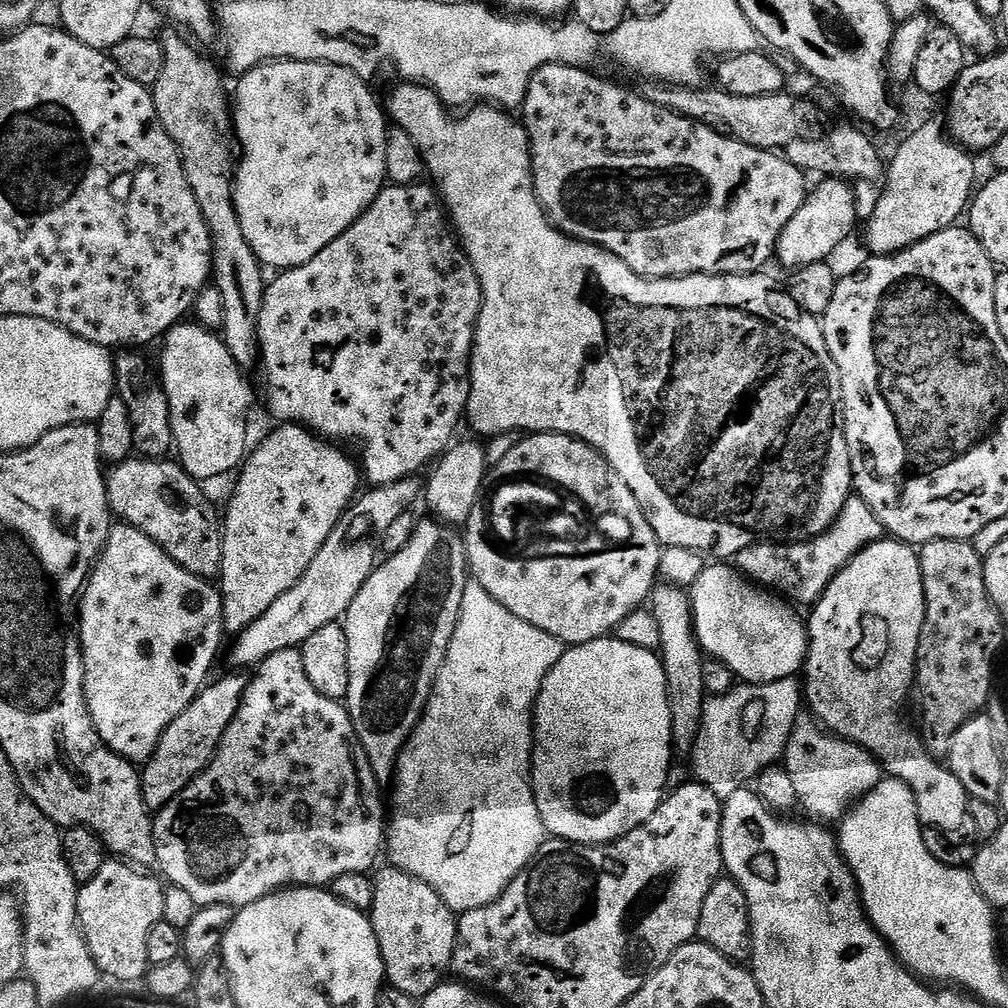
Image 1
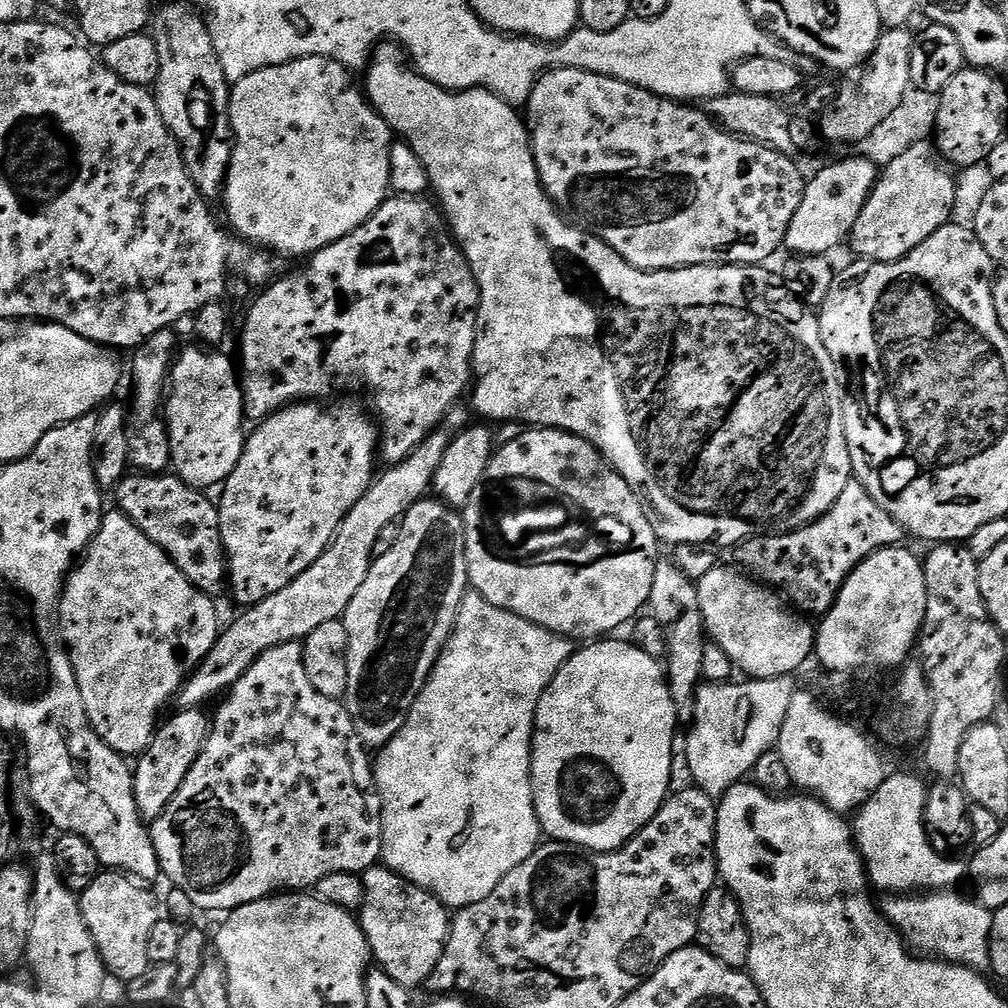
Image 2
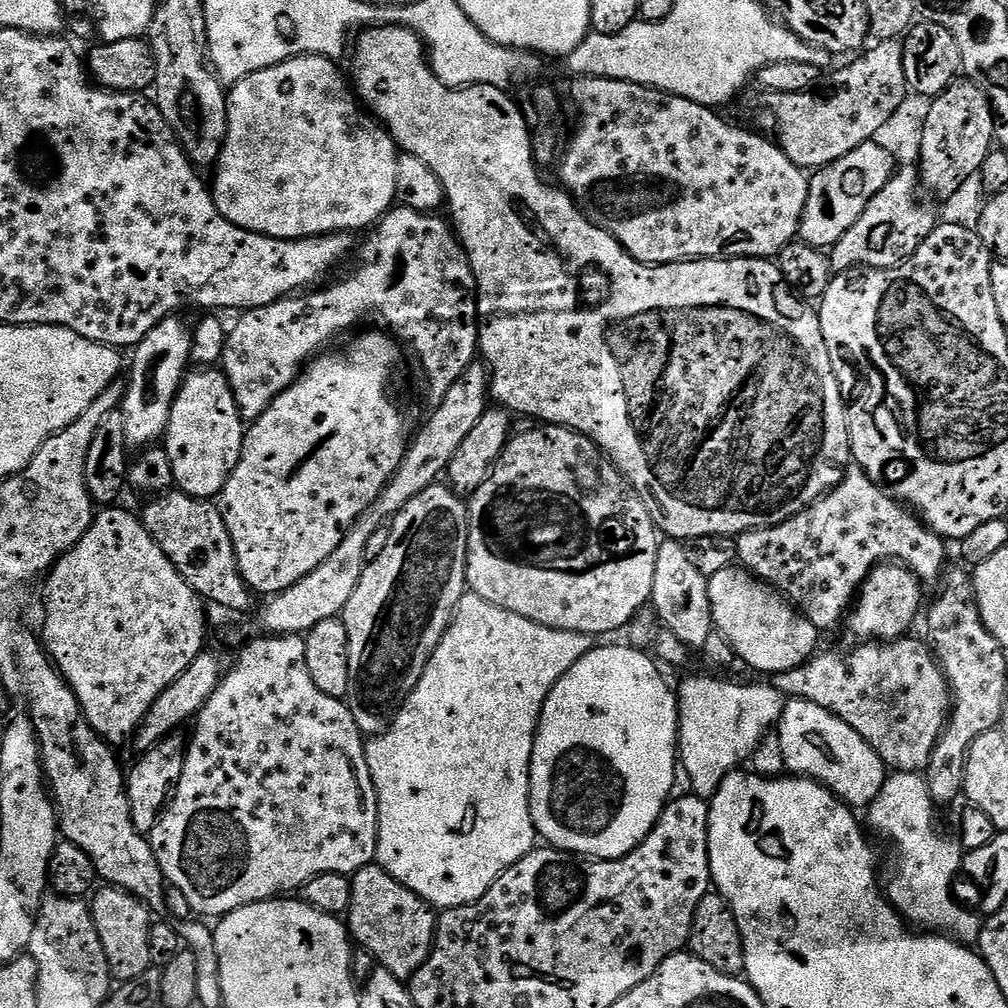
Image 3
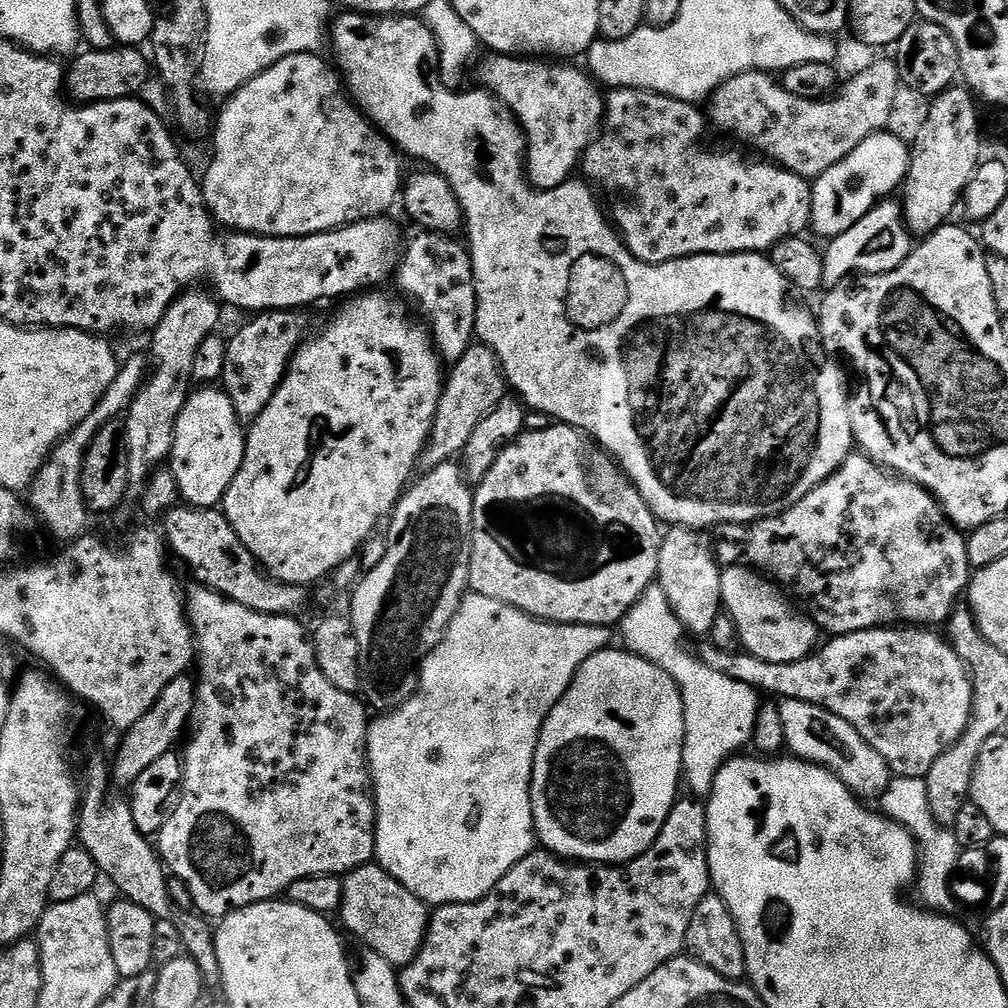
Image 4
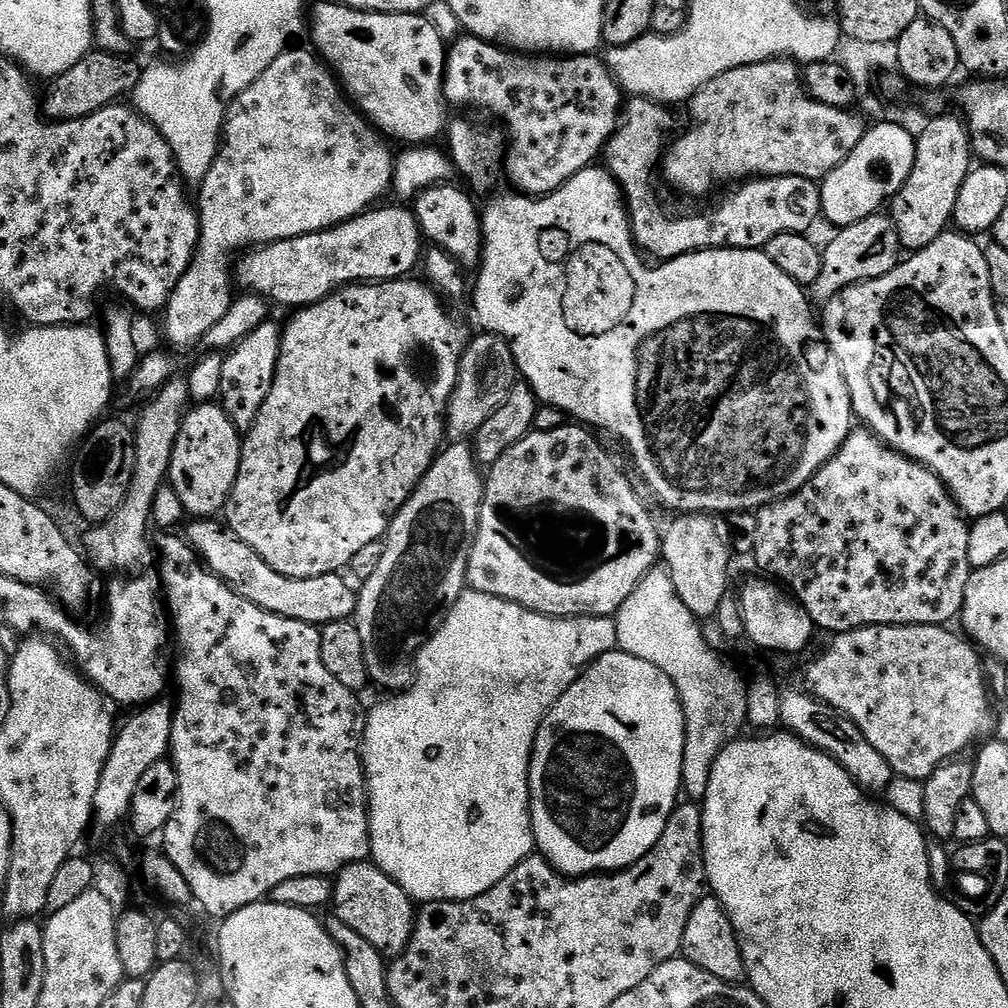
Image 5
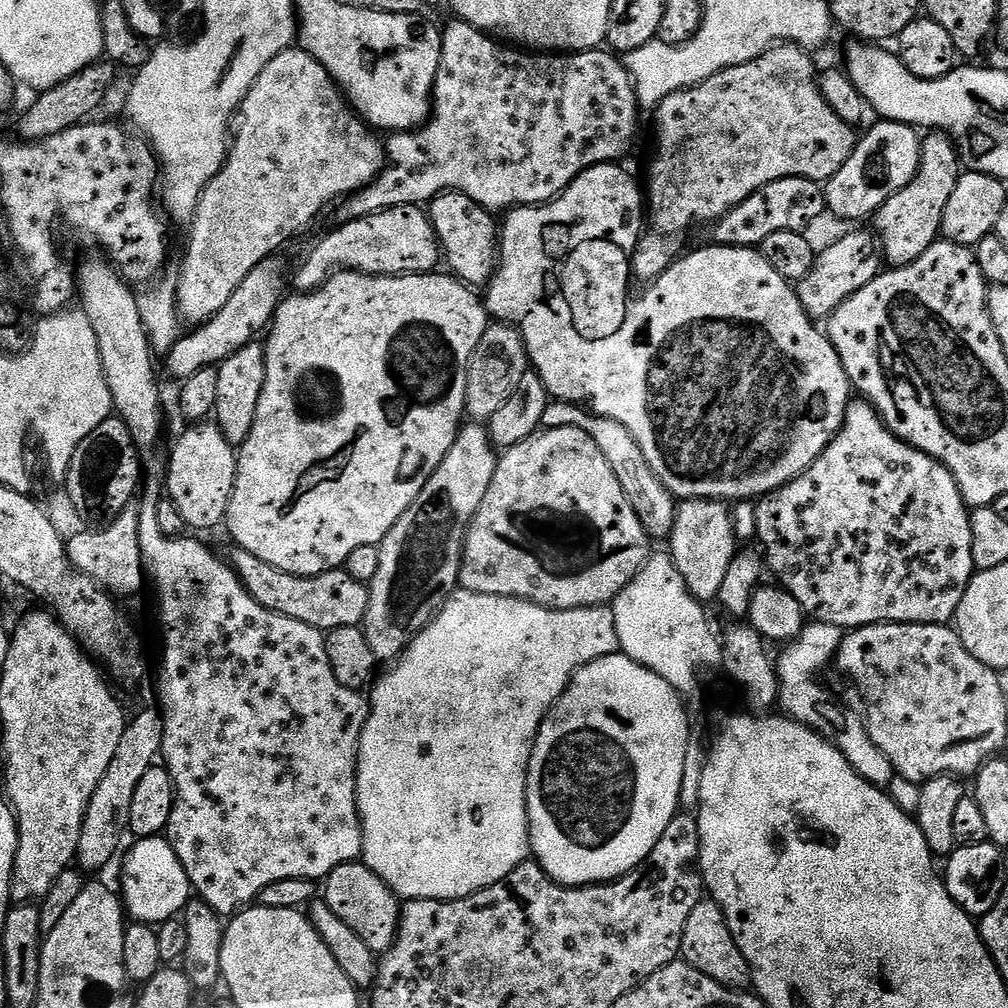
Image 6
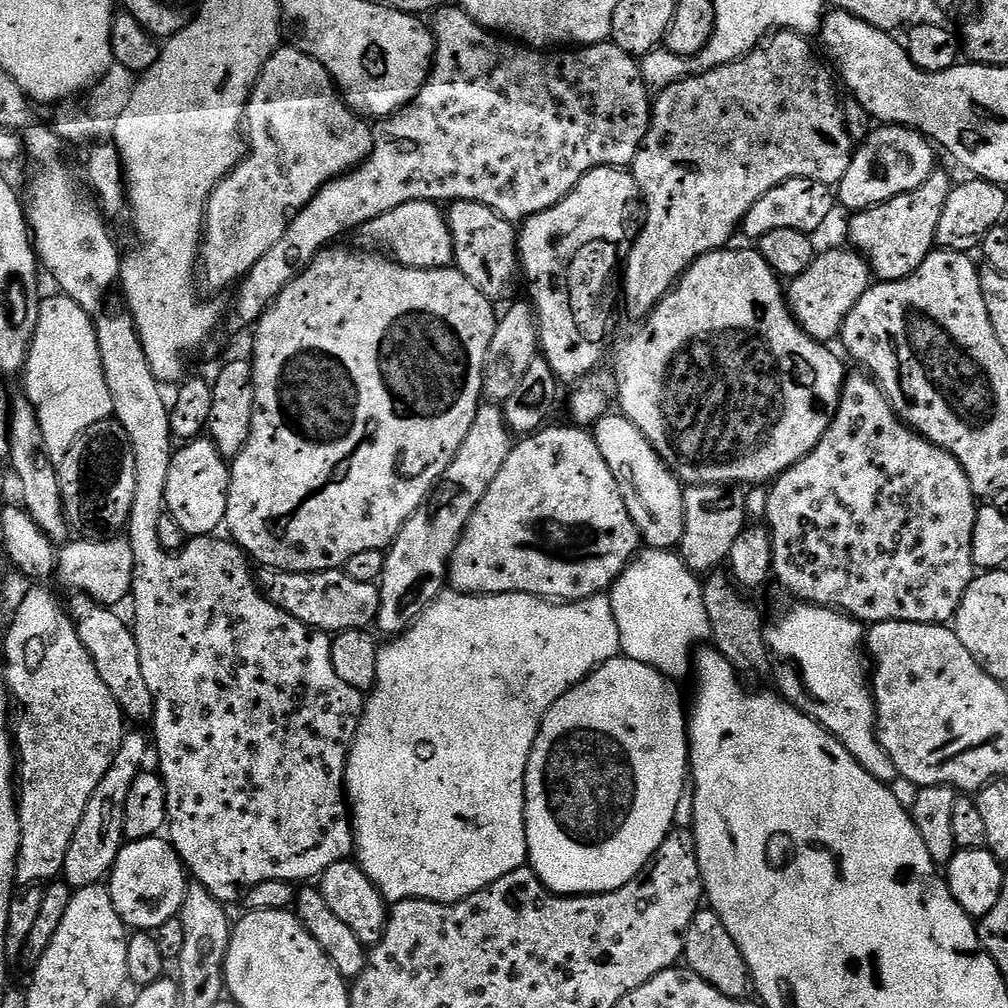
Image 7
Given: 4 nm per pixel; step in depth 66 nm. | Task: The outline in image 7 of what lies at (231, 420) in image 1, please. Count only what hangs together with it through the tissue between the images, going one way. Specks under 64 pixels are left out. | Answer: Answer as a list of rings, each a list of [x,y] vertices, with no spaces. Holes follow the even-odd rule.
[[[207,438],[187,441],[172,453],[170,478],[166,478],[164,508],[167,515],[183,530],[188,538],[208,538],[226,518],[228,487],[232,481],[229,461]]]

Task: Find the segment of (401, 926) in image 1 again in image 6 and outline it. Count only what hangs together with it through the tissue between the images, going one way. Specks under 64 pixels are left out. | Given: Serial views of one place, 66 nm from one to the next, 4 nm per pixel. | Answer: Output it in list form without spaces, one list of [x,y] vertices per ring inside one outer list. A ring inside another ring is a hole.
[[[363,862],[338,866],[323,881],[322,898],[330,906],[330,910],[334,910],[334,914],[338,914],[338,918],[342,918],[342,922],[346,922],[346,926],[350,926],[350,930],[354,930],[354,934],[358,934],[358,938],[362,938],[362,942],[370,946],[372,952],[383,954],[390,950],[400,929],[402,901],[390,890],[390,886],[386,886],[386,882],[382,882],[382,878],[378,878],[378,874],[374,874],[374,870],[367,868]]]

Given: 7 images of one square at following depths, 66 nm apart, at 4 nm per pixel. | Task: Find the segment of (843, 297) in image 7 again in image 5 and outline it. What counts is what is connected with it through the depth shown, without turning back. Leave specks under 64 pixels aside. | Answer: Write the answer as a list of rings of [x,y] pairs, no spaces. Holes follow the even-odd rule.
[[[888,214],[867,216],[862,222],[854,222],[850,226],[839,229],[836,237],[827,245],[823,245],[822,270],[818,274],[818,282],[810,286],[813,301],[827,302],[851,284],[861,284],[863,280],[873,280],[882,274],[890,274],[902,259],[900,239]]]

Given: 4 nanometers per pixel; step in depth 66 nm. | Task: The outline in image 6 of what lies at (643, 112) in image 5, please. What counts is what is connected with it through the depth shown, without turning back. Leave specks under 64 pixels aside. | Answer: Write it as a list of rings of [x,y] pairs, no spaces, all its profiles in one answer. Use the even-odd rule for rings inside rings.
[[[782,178],[778,182],[770,182],[762,190],[750,194],[746,202],[742,202],[727,212],[723,218],[711,225],[710,231],[717,245],[734,248],[756,248],[770,234],[778,234],[778,230],[794,230],[804,232],[826,212],[826,192],[815,180],[798,178]]]

